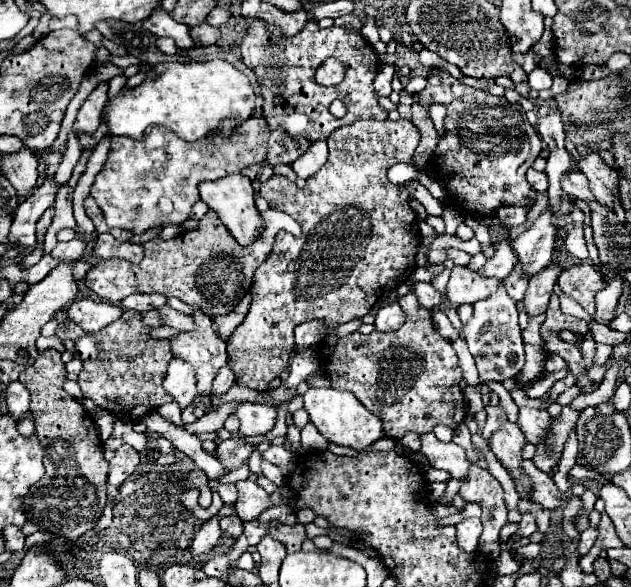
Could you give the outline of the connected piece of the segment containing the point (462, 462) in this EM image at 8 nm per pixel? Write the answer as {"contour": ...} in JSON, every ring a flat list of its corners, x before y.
{"contour":[[433,433,421,435,421,453,429,459,431,467,445,469,455,479,465,479,471,463,465,457,465,451,455,443,443,443]]}

